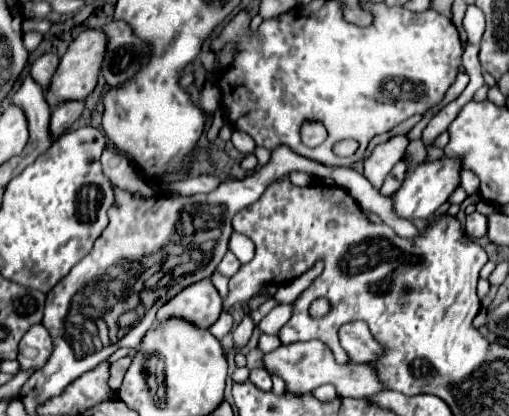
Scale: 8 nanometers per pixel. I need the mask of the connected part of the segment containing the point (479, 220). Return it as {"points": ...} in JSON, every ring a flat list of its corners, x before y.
{"points":[[479,212,469,214,465,222,465,234,471,238,483,238,485,232,487,232,487,218]]}

